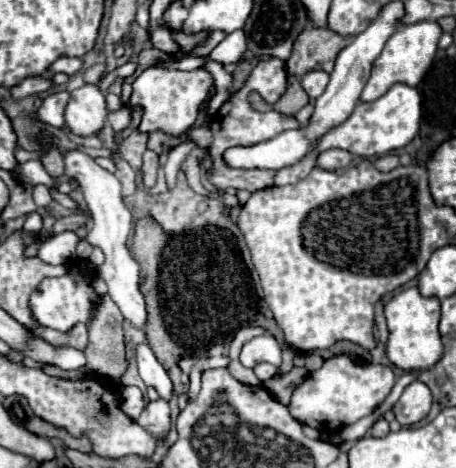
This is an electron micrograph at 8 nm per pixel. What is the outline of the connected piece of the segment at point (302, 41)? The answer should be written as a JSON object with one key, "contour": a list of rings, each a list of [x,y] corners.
{"contour":[[[306,28],[298,36],[292,56],[286,62],[288,74],[302,76],[310,70],[332,72],[338,52],[352,40],[352,36],[340,36],[336,32],[330,32],[330,28]]]}

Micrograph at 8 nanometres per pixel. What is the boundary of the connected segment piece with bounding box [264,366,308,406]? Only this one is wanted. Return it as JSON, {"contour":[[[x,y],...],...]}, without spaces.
{"contour":[[[294,366],[288,374],[280,374],[272,380],[266,380],[264,382],[264,388],[278,400],[282,402],[284,406],[290,404],[290,398],[292,398],[292,392],[298,384],[302,384],[302,380],[308,376],[308,370],[306,368],[298,368]]]}

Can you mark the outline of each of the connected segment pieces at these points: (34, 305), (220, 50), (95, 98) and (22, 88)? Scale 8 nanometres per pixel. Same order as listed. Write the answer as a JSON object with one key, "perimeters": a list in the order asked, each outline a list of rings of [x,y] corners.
{"perimeters":[[[[70,266],[66,276],[44,278],[30,296],[30,310],[34,320],[44,328],[54,328],[58,332],[70,332],[70,328],[74,328],[78,322],[88,324],[94,318],[98,304],[100,296],[94,292],[92,276],[80,272],[76,266]]],[[[242,30],[228,34],[210,54],[210,60],[216,60],[220,64],[236,64],[242,54],[246,52],[246,36]]],[[[84,84],[70,92],[70,100],[64,110],[66,126],[76,136],[96,134],[106,120],[106,100],[104,92],[94,84]]],[[[28,76],[20,84],[12,86],[10,88],[10,94],[14,98],[26,98],[26,96],[32,96],[32,94],[46,92],[50,88],[52,88],[52,82],[48,78],[44,78],[44,76]]]]}

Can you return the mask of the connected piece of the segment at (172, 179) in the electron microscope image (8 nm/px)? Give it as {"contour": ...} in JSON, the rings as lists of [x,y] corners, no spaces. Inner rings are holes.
{"contour":[[[182,142],[178,148],[174,148],[174,150],[170,152],[168,162],[166,162],[166,166],[164,166],[166,180],[168,180],[168,188],[172,188],[172,186],[176,184],[176,174],[178,174],[178,170],[180,170],[186,154],[192,150],[192,146],[194,146],[192,142]]]}

